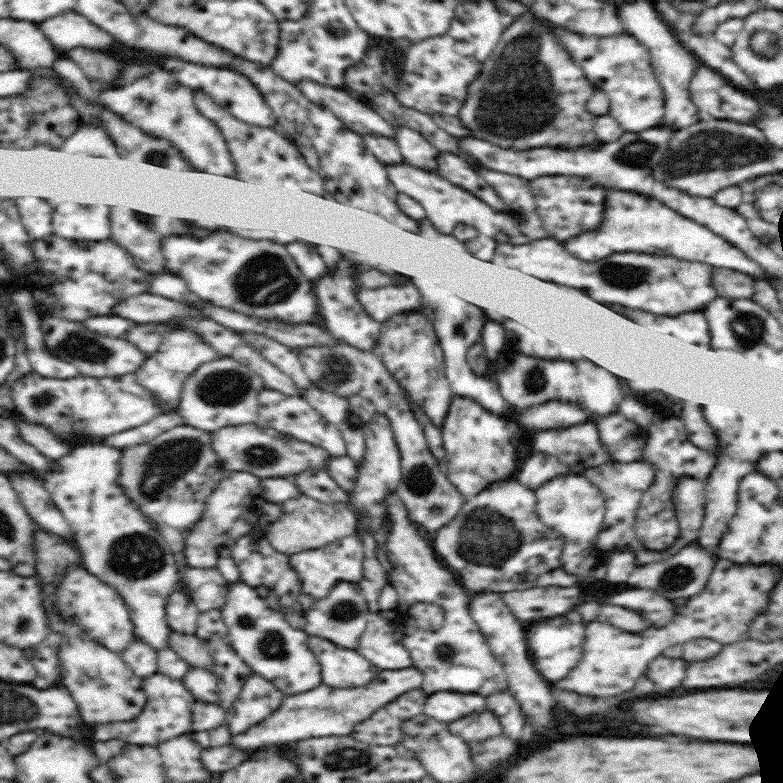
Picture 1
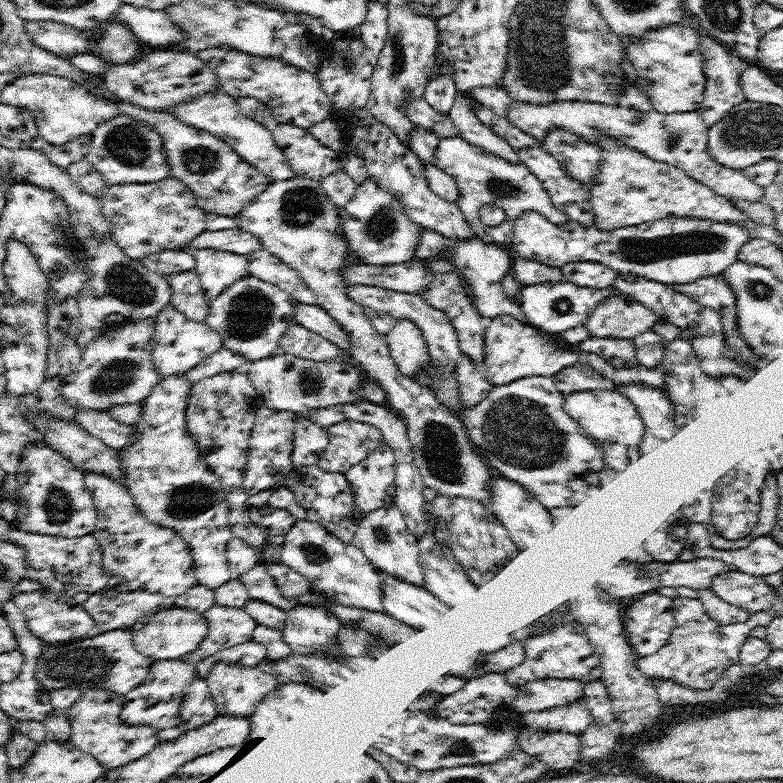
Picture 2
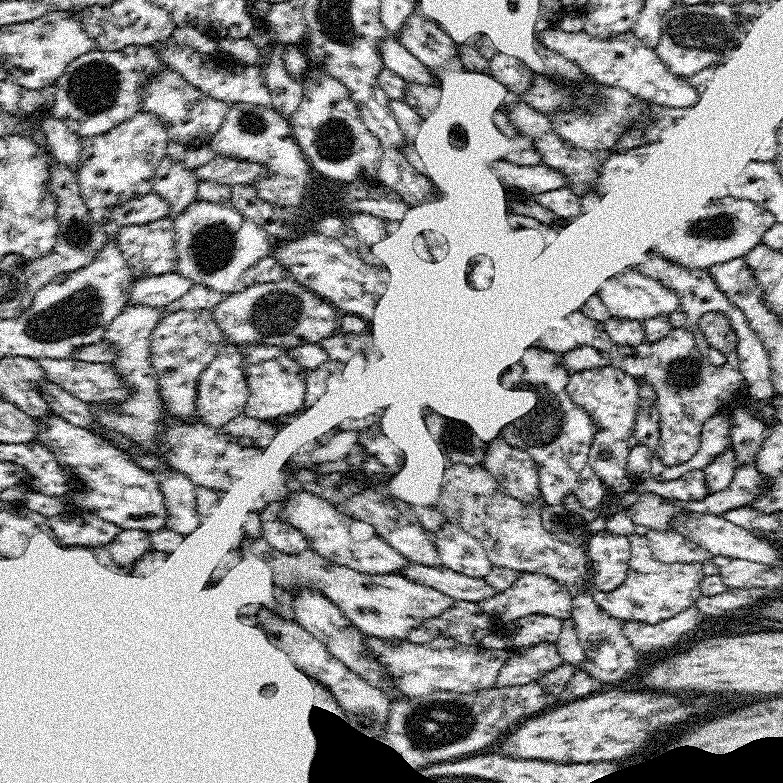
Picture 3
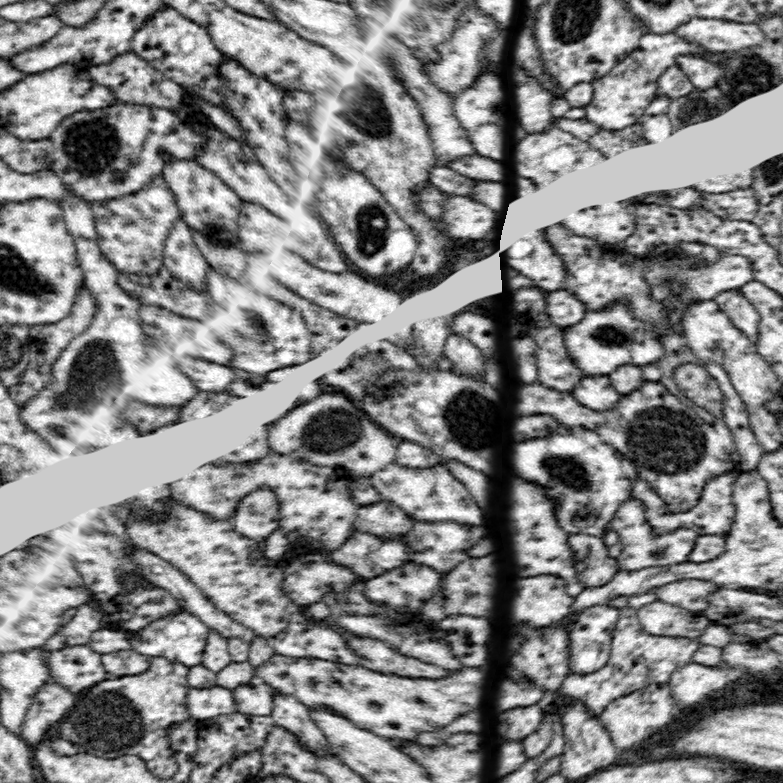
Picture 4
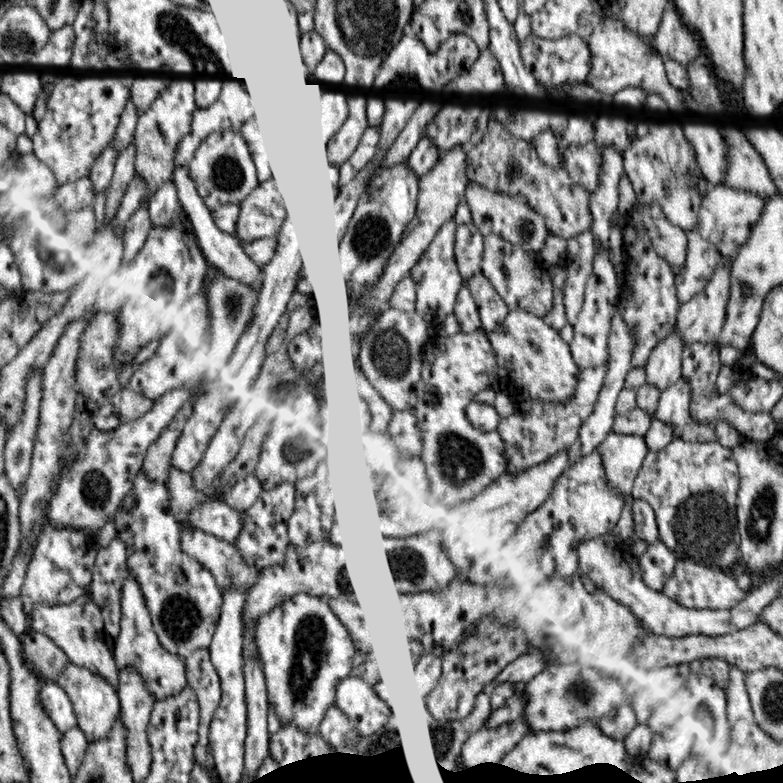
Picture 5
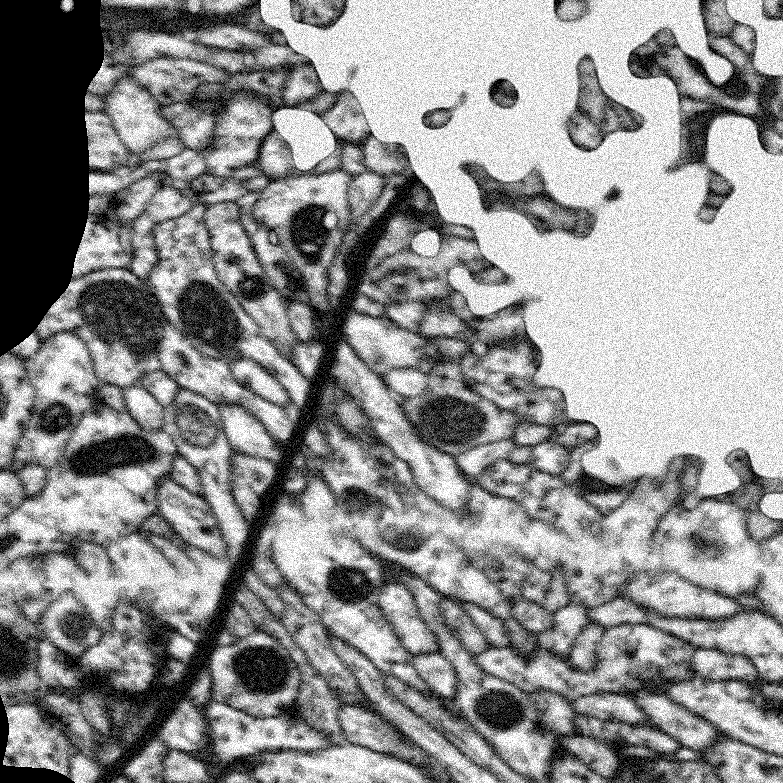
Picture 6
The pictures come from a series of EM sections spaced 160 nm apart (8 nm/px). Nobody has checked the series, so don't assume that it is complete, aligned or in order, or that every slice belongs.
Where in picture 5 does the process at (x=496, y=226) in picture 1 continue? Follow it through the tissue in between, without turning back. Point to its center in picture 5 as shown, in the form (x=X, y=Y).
(x=157, y=132)

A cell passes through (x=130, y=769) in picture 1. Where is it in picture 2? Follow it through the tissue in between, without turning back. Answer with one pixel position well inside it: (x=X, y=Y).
(x=197, y=709)

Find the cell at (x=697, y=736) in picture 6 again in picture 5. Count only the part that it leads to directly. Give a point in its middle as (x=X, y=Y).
(x=136, y=702)

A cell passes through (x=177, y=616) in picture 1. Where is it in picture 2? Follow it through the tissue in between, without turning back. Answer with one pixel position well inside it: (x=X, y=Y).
(x=243, y=561)

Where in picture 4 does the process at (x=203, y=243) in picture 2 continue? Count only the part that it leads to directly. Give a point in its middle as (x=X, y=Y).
(x=348, y=295)

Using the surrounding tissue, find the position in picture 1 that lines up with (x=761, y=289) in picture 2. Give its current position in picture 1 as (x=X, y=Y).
(x=751, y=324)

